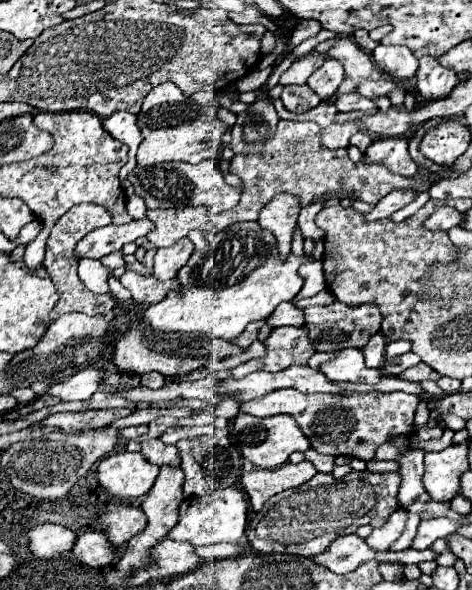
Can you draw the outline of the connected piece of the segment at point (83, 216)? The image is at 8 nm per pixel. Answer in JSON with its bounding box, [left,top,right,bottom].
[43,203,115,321]

